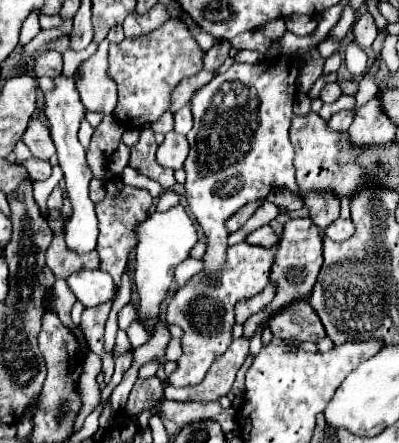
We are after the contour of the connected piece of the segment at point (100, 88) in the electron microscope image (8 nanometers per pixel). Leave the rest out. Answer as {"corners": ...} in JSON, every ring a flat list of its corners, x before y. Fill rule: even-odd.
{"corners":[[104,38,98,44,96,54,90,56,86,62,82,62,80,66,82,78,78,80,78,92,80,92,84,108,88,112,100,112,104,116,114,114,116,110,116,84,106,74,108,44,110,42]]}

